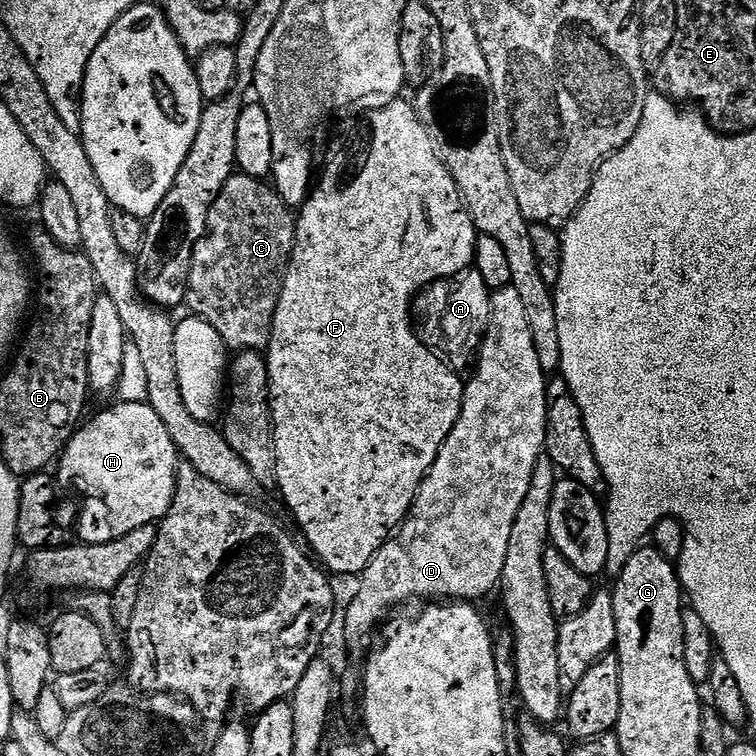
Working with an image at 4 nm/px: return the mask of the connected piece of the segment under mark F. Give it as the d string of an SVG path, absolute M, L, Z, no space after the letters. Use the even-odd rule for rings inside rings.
M392 98L383 106L380 106L380 116L376 116L376 148L372 148L372 160L368 160L368 168L364 168L364 176L352 176L347 170L341 170L338 174L330 174L327 172L326 175L319 177L318 183L320 185L317 188L315 185L314 191L304 201L296 216L296 241L292 247L292 256L288 259L288 271L284 273L284 285L280 291L280 301L274 314L272 337L266 349L269 370L269 394L271 396L272 406L273 448L276 451L277 458L276 487L278 489L278 495L280 494L281 498L284 499L285 506L292 511L292 516L296 519L297 526L304 531L309 544L316 551L316 554L314 553L315 559L329 573L334 574L334 572L337 572L340 576L353 576L353 578L356 578L367 570L369 562L374 558L374 554L378 554L380 547L393 536L400 525L403 524L404 519L408 517L408 512L412 509L412 504L416 500L416 492L420 489L421 482L424 481L425 476L427 476L428 472L434 466L434 462L438 458L438 454L442 450L446 438L454 430L454 422L458 422L458 414L462 410L462 402L464 401L465 381L463 379L460 380L459 374L451 368L451 366L453 367L451 363L445 362L431 348L422 346L418 340L412 340L412 332L408 332L408 300L411 298L413 290L417 291L418 286L424 284L424 280L432 280L434 278L449 280L451 276L456 276L458 273L465 272L466 269L473 267L476 258L476 239L478 233L474 222L470 218L468 209L464 207L464 201L460 198L458 186L454 182L450 170L441 162L434 142L426 130L426 126L422 126L415 107L409 101L407 104L404 98Z

